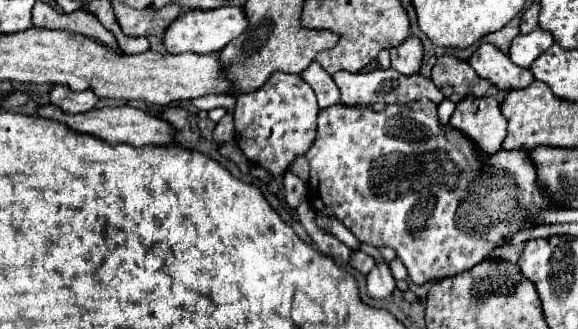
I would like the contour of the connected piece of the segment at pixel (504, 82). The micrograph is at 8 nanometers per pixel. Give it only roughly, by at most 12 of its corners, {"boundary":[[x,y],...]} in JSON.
{"boundary":[[480,44],[468,64],[504,90],[526,88],[530,70],[492,44]]}

